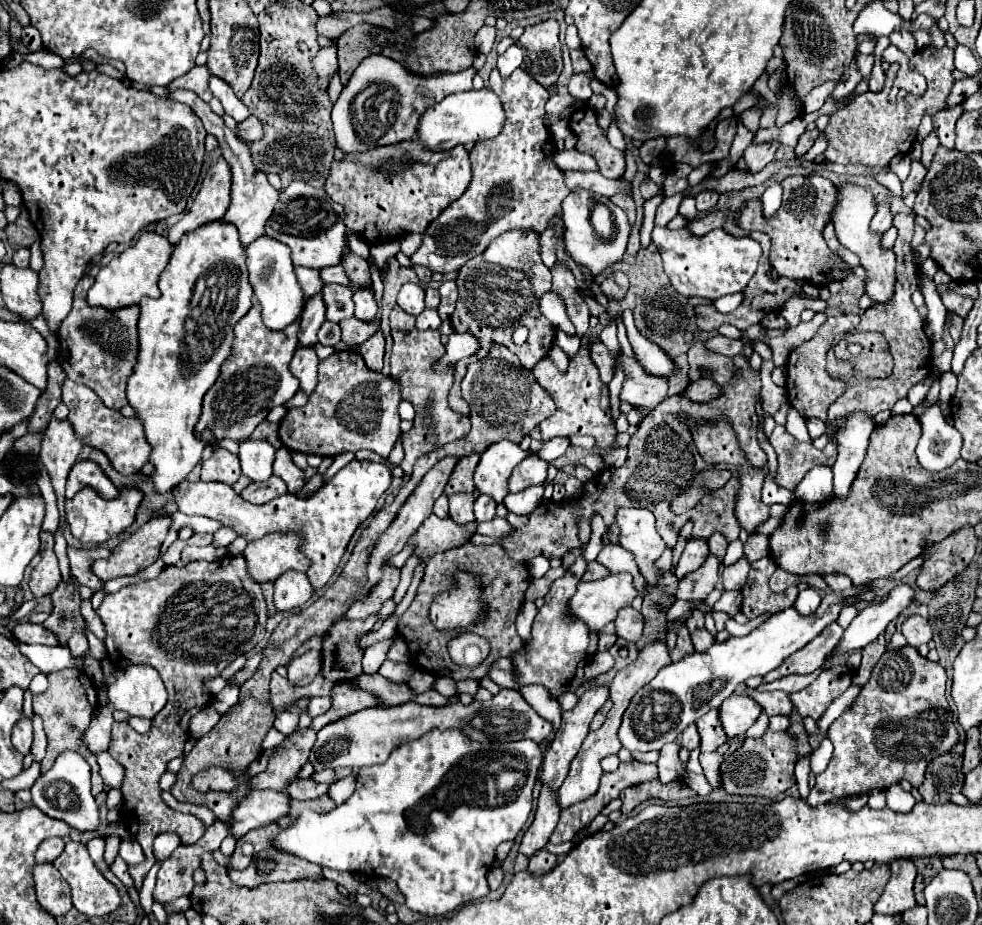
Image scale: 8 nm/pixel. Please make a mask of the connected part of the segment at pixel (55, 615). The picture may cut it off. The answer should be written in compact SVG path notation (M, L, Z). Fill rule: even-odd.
M61 582L57 590L51 594L51 600L53 600L53 612L45 620L45 626L49 630L55 630L55 634L59 634L59 642L67 644L75 628L85 628L85 620L79 614L81 596L75 590L73 582L69 584Z

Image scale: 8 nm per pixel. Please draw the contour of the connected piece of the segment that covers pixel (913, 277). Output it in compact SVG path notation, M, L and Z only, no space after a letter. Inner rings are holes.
M897 214L893 220L893 226L897 226L899 236L895 240L895 254L897 254L897 288L895 288L895 298L891 302L891 306L887 306L885 310L865 310L861 314L861 322L855 326L855 330L871 330L871 332L879 332L885 336L887 344L889 344L889 352L895 360L893 372L889 378L885 380L875 380L875 378L861 378L861 380L847 380L847 392L829 408L829 416L827 416L827 424L829 426L841 426L843 418L847 418L849 414L855 412L865 412L867 416L875 416L883 410L891 410L895 406L897 400L905 398L909 388L915 386L917 382L921 382L923 378L927 378L931 374L931 340L927 338L925 330L923 330L923 318L919 316L915 304L911 302L911 294L913 290L919 286L919 268L913 262L913 252L911 252L911 238L913 238L913 216L911 214Z

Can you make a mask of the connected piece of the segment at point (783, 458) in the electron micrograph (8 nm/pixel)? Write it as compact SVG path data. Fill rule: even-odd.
M775 426L773 434L769 436L769 442L775 448L779 458L775 482L791 492L811 468L819 464L833 466L833 462L837 460L835 438L831 438L831 442L823 450L815 450L815 447L808 447L807 443L800 443L797 440L793 440L793 446L791 446L791 434L785 430L785 426Z

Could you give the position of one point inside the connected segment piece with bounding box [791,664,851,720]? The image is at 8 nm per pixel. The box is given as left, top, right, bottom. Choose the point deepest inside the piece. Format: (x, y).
(813, 701)

